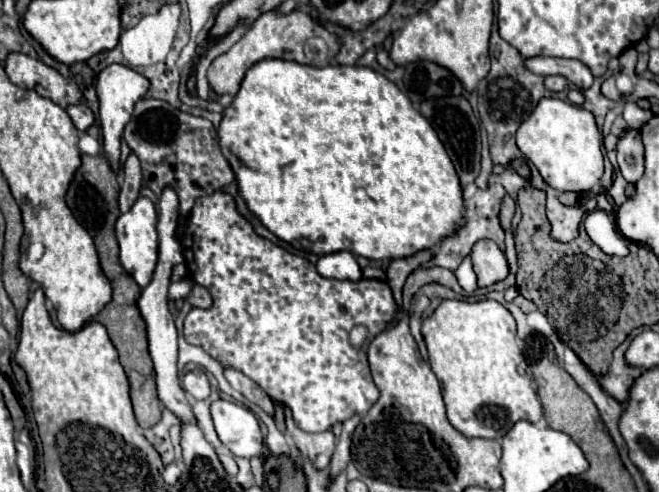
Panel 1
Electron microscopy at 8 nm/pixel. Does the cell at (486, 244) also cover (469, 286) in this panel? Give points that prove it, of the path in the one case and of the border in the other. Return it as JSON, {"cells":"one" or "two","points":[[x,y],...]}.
{"cells":"two","points":[[470,256],[473,271],[475,271],[475,275],[477,276],[478,288]]}

